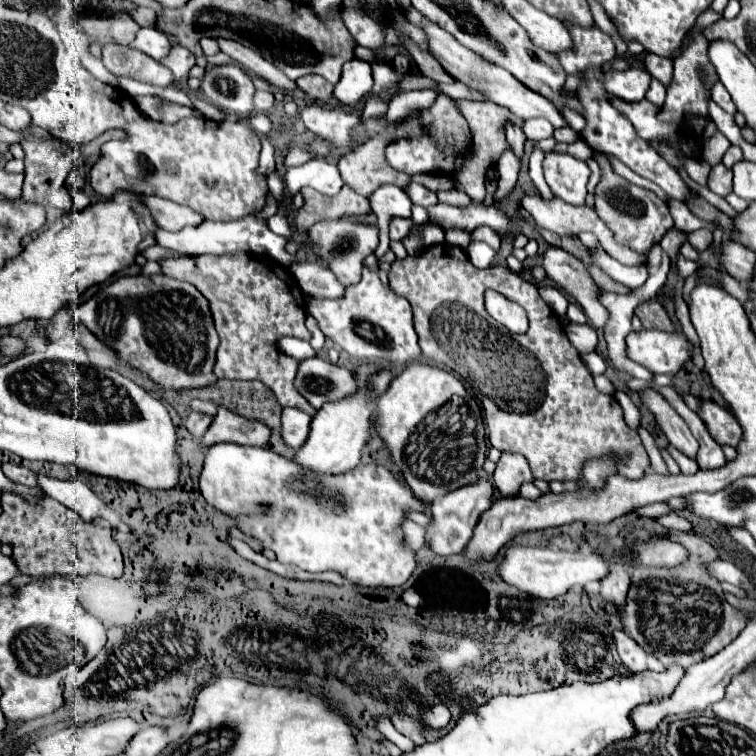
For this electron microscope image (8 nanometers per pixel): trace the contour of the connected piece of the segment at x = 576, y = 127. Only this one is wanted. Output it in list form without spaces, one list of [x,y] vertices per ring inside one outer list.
[[[568,108],[561,110],[560,113],[574,132],[578,132],[578,134],[582,132],[582,128],[586,126],[586,120],[580,114]]]

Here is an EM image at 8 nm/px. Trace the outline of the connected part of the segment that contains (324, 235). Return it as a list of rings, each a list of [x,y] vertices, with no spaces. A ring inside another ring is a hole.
[[[324,220],[310,228],[310,242],[316,246],[320,258],[328,260],[330,270],[338,276],[340,284],[356,284],[362,272],[362,260],[378,246],[378,228],[368,224],[356,224],[352,220]]]

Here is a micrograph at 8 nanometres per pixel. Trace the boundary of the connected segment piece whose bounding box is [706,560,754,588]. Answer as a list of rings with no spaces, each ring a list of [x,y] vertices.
[[[714,560],[714,562],[706,564],[706,570],[720,582],[730,582],[730,584],[742,586],[742,588],[752,588],[754,586],[752,578],[742,568],[738,568],[734,562]]]

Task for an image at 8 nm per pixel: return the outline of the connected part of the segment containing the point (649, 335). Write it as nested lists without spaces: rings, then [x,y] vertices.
[[[646,330],[626,336],[628,356],[654,374],[676,374],[690,358],[694,346],[680,332]]]

